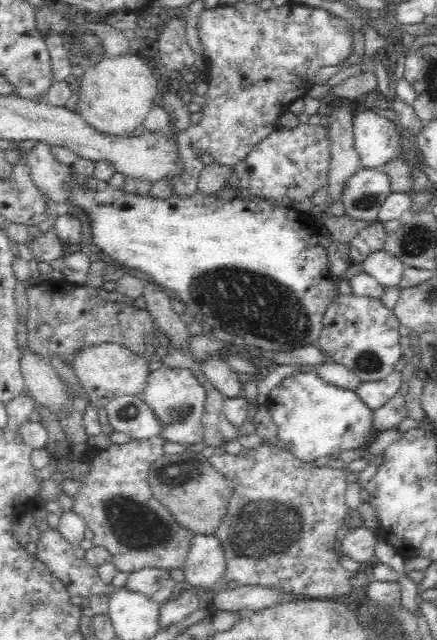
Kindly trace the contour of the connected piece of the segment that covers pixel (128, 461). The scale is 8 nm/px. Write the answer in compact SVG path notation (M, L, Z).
M161 437L151 439L131 440L123 445L112 444L104 451L92 451L94 458L84 458L89 466L89 473L82 479L81 489L74 497L72 510L81 516L86 523L86 529L94 533L94 545L106 547L111 554L111 562L118 571L133 573L145 568L159 568L160 570L184 571L188 560L189 548L194 533L183 525L179 525L173 514L154 495L148 484L151 464L164 454L164 444Z

